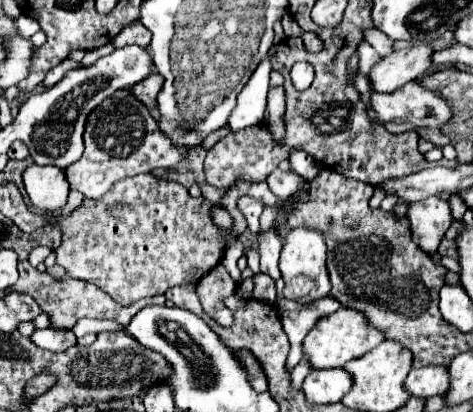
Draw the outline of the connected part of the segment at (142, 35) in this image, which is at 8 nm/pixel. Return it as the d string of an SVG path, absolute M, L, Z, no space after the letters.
M136 20L134 24L128 24L126 28L122 28L122 32L116 35L112 44L114 44L114 48L124 48L128 44L148 46L150 44L150 32L146 30L146 26L142 26L140 20Z

